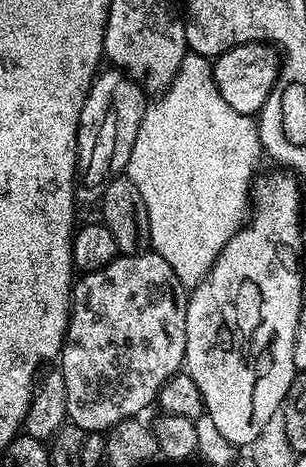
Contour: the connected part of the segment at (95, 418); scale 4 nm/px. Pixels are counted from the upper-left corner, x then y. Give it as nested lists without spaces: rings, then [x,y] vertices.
[[[153,251],[137,253],[131,257],[119,255],[100,271],[81,274],[75,280],[70,298],[70,321],[66,324],[66,339],[62,342],[62,352],[60,354],[60,368],[64,375],[64,391],[68,391],[68,411],[66,415],[69,424],[85,429],[87,433],[105,434],[112,426],[142,415],[142,412],[149,405],[153,406],[157,402],[160,387],[164,387],[164,383],[168,383],[168,379],[172,379],[172,375],[180,372],[186,360],[187,300],[188,290],[186,286],[180,283],[180,279],[176,279],[172,267],[168,267],[168,263],[164,263],[161,255]]]

